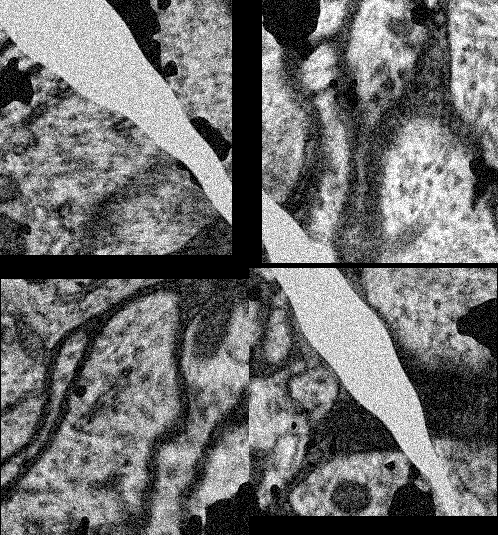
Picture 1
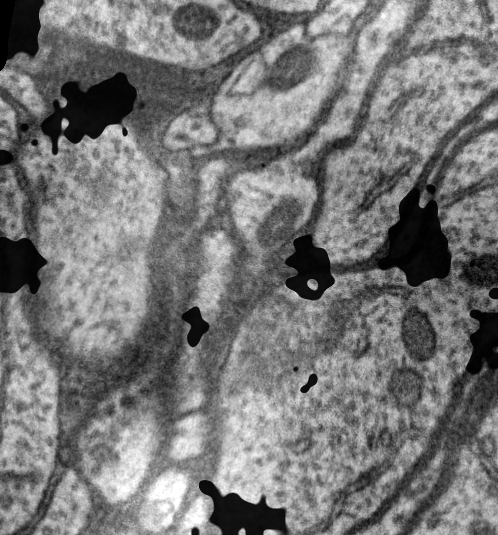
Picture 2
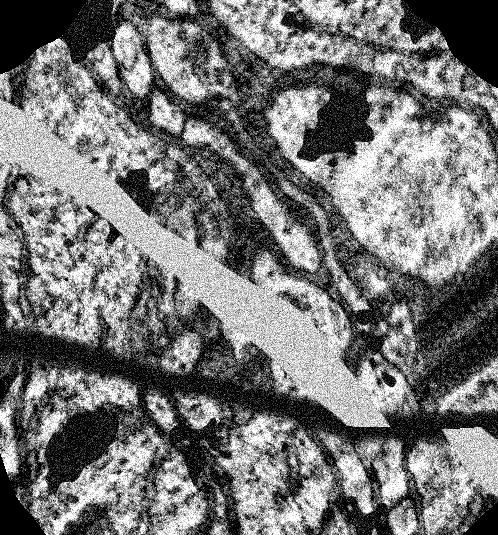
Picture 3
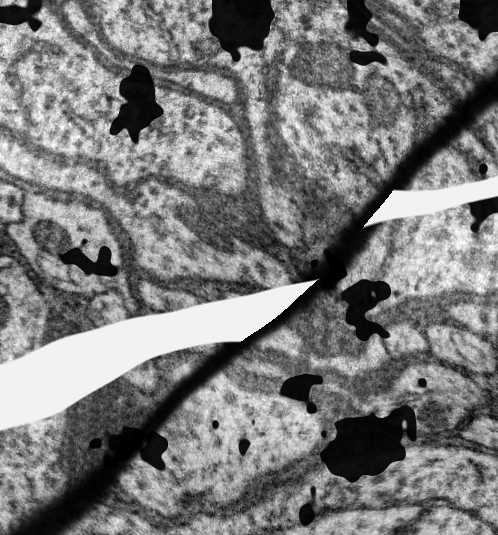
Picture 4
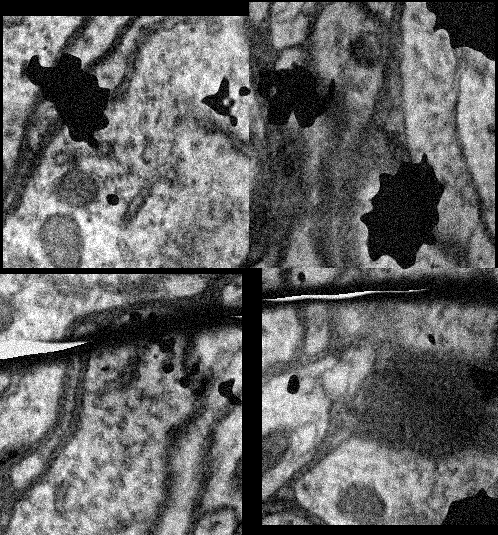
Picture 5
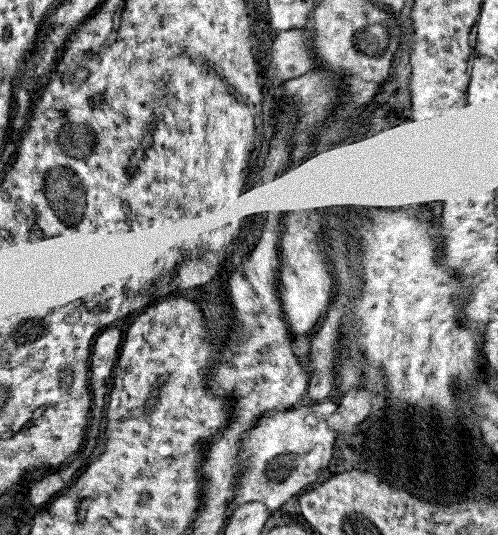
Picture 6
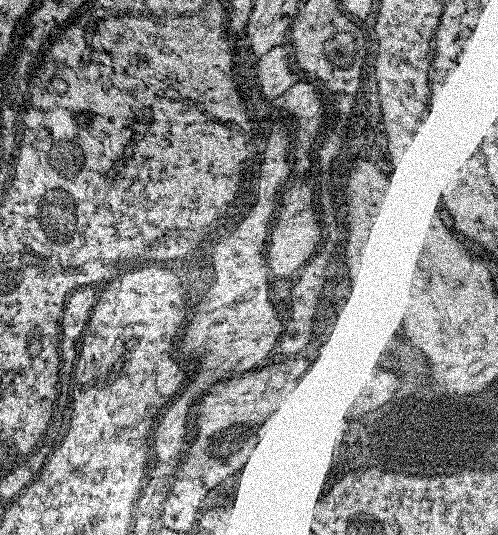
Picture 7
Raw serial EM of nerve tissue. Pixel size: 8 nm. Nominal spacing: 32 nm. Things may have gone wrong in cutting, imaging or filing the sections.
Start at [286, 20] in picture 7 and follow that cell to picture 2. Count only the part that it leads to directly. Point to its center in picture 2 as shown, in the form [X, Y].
[161, 501]

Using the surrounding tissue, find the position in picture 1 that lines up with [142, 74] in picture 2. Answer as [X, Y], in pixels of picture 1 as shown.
[383, 432]

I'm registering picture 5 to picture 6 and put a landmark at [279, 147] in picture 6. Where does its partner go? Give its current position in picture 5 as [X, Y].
[294, 187]

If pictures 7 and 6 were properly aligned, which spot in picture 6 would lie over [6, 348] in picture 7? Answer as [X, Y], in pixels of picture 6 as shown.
[38, 387]

